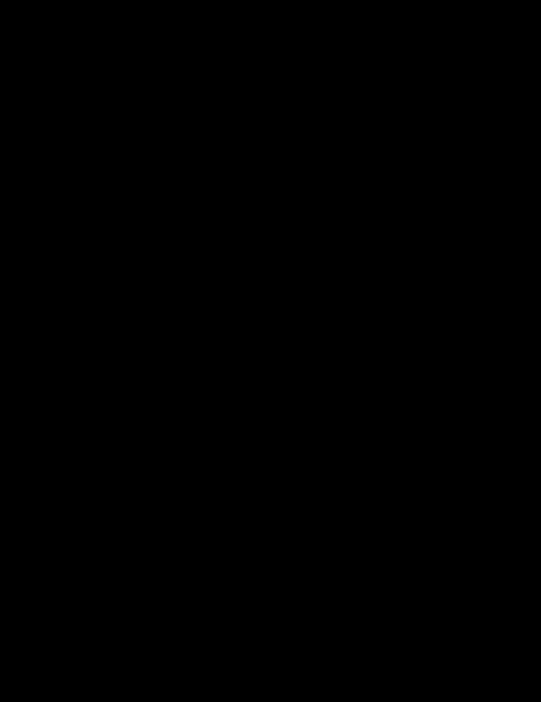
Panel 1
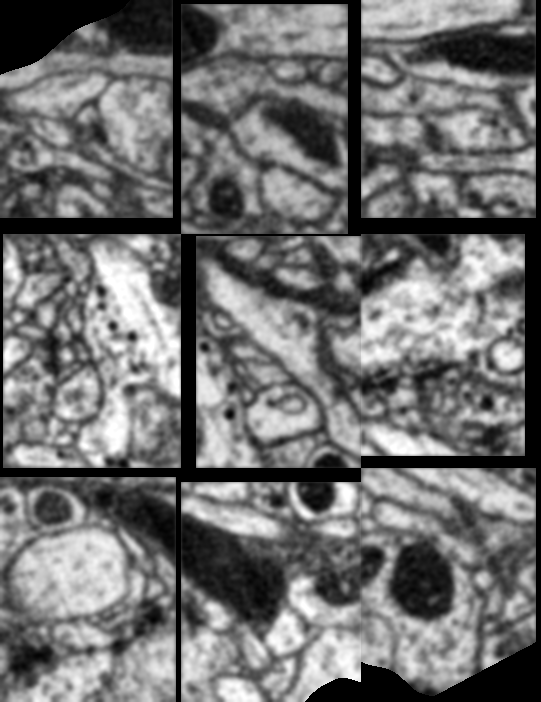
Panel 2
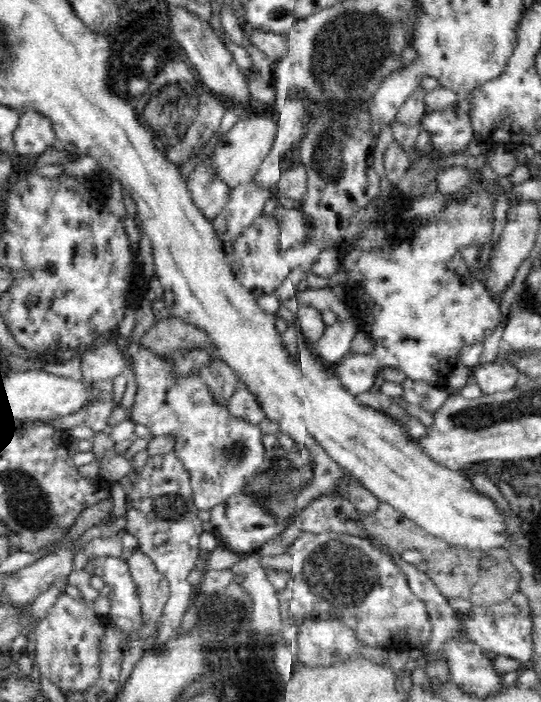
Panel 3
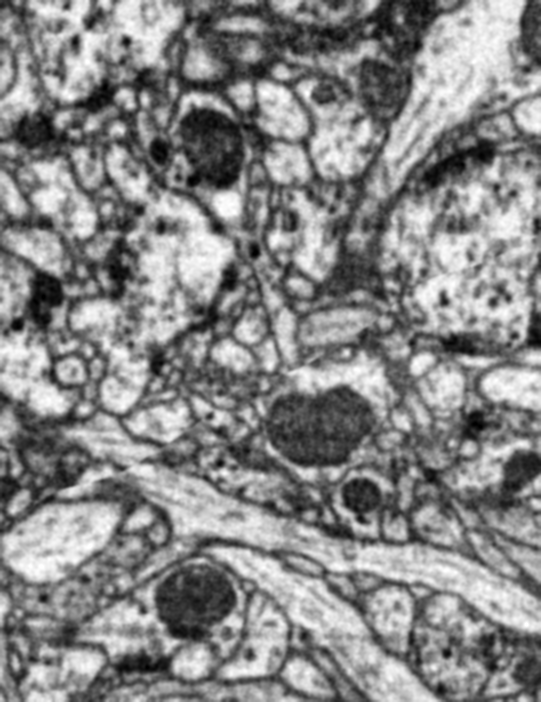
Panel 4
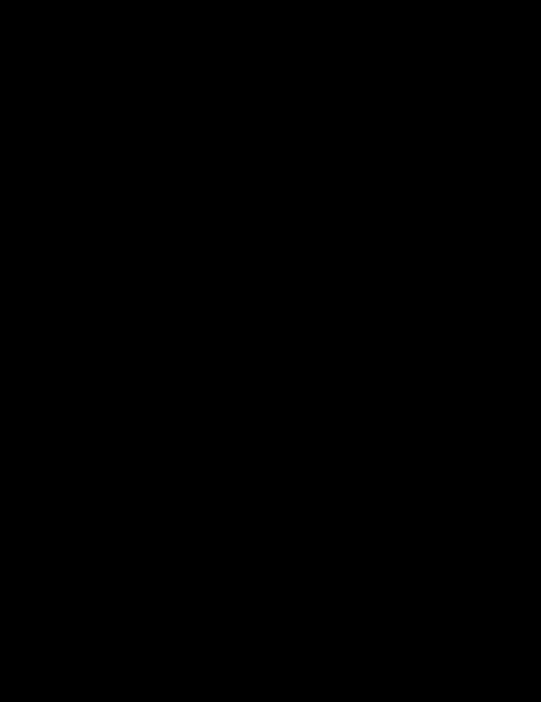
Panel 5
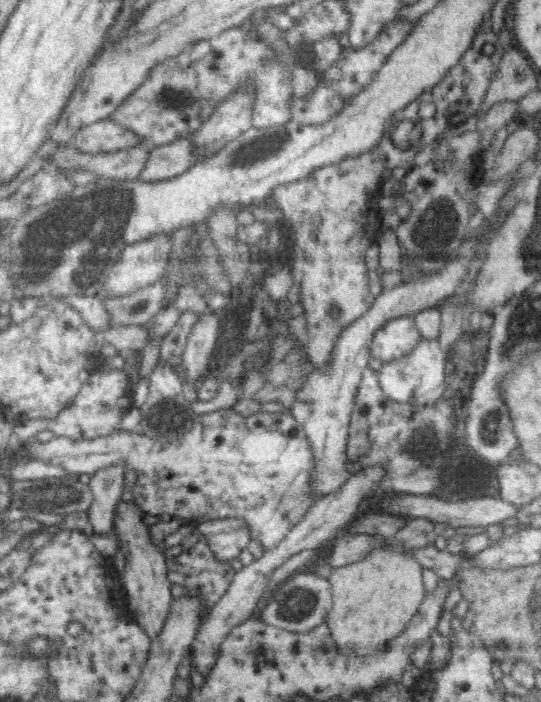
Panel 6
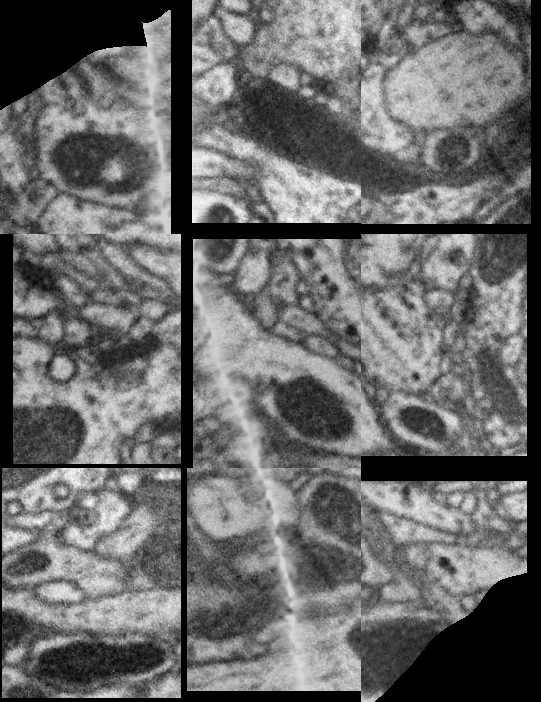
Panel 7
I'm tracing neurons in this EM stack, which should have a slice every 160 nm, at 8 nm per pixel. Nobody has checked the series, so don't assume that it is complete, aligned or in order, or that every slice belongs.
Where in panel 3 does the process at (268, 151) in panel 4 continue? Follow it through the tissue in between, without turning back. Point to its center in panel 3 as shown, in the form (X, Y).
(246, 204)

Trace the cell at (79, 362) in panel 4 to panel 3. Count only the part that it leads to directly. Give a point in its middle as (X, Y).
(501, 376)

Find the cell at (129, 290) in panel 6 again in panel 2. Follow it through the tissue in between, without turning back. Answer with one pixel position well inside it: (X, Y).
(283, 195)

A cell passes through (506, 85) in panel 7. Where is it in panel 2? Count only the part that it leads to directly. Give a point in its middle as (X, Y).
(81, 572)

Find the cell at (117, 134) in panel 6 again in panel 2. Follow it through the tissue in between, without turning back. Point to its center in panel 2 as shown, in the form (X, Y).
(379, 71)

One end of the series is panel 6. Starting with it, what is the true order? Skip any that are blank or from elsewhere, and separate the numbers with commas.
6, 2, 7, 3, 4

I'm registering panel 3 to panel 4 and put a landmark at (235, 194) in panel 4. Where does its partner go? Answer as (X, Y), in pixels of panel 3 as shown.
(315, 185)

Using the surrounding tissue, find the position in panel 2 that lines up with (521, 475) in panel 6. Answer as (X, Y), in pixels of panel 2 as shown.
(278, 644)

